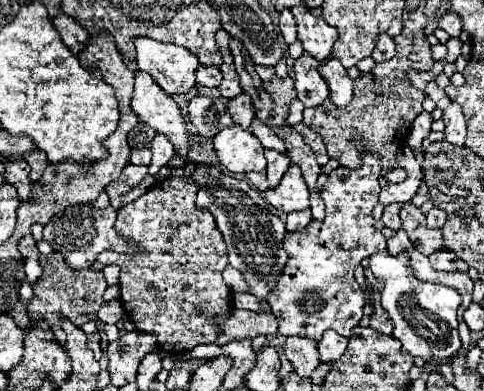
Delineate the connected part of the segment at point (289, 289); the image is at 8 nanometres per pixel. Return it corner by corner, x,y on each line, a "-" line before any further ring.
375,154
363,156
363,164
357,170
339,166
329,174
327,184
321,188
321,198
327,208
325,218
321,222
317,220
309,222
301,232
287,232
283,246
287,246
291,262
287,264
287,270
283,270
283,278
279,278
279,286
275,286
275,290
271,290
271,294
267,296
271,312
279,322
279,334
303,336
315,342
319,342
323,332
329,328
345,338
353,334
353,328
363,318
363,290
355,282
353,272
363,258
387,251
387,239
379,230
373,228
373,216
371,216
371,210
377,204
377,196
381,192
381,186
377,182
379,176
381,176
381,162

